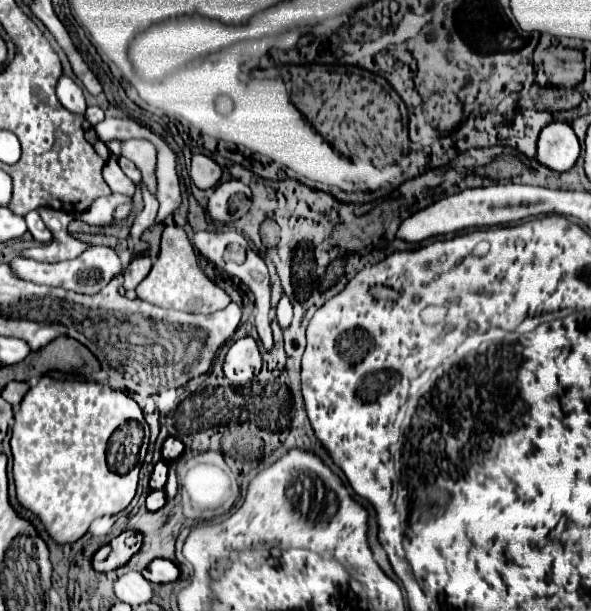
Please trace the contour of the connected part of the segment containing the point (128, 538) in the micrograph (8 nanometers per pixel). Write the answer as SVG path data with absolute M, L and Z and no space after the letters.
M134 530L122 532L110 544L102 546L94 554L94 568L100 572L108 572L108 570L116 570L124 566L138 552L140 544L142 544L140 532L134 532Z

